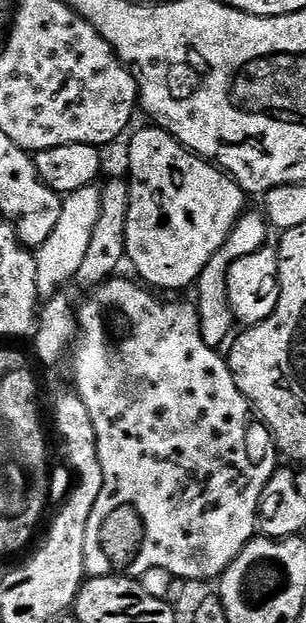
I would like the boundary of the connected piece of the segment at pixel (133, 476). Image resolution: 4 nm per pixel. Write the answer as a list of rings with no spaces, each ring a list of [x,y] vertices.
[[[112,276],[100,286],[94,287],[90,291],[91,294],[79,306],[79,335],[75,338],[75,383],[73,389],[79,398],[85,404],[85,408],[89,408],[89,416],[93,416],[93,428],[97,436],[97,452],[101,460],[101,468],[103,469],[103,483],[101,484],[101,492],[97,496],[97,504],[93,504],[93,512],[89,516],[89,524],[85,532],[85,552],[83,553],[83,568],[90,577],[93,578],[109,578],[112,576],[126,576],[138,579],[139,574],[147,574],[150,570],[164,570],[167,574],[172,574],[175,578],[188,578],[191,582],[207,582],[222,578],[225,568],[229,564],[233,564],[233,560],[241,552],[241,548],[245,548],[245,544],[249,544],[252,538],[257,534],[257,523],[259,521],[259,501],[261,500],[261,492],[267,483],[268,471],[262,470],[261,467],[255,466],[255,462],[250,458],[247,452],[247,410],[249,414],[249,403],[247,397],[240,392],[237,384],[231,375],[231,369],[227,367],[226,357],[218,349],[209,347],[205,344],[205,340],[201,340],[201,328],[199,327],[200,311],[194,305],[190,306],[187,302],[162,302],[150,289],[144,288],[138,281],[130,282],[127,278],[119,278],[120,276]]]

